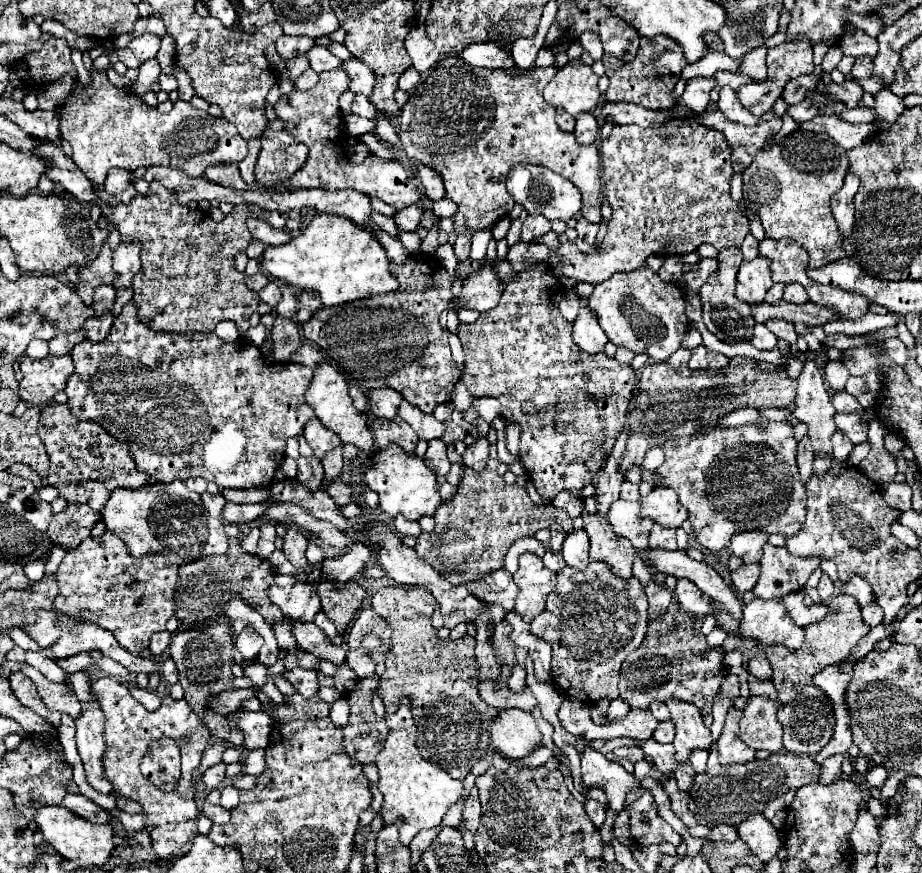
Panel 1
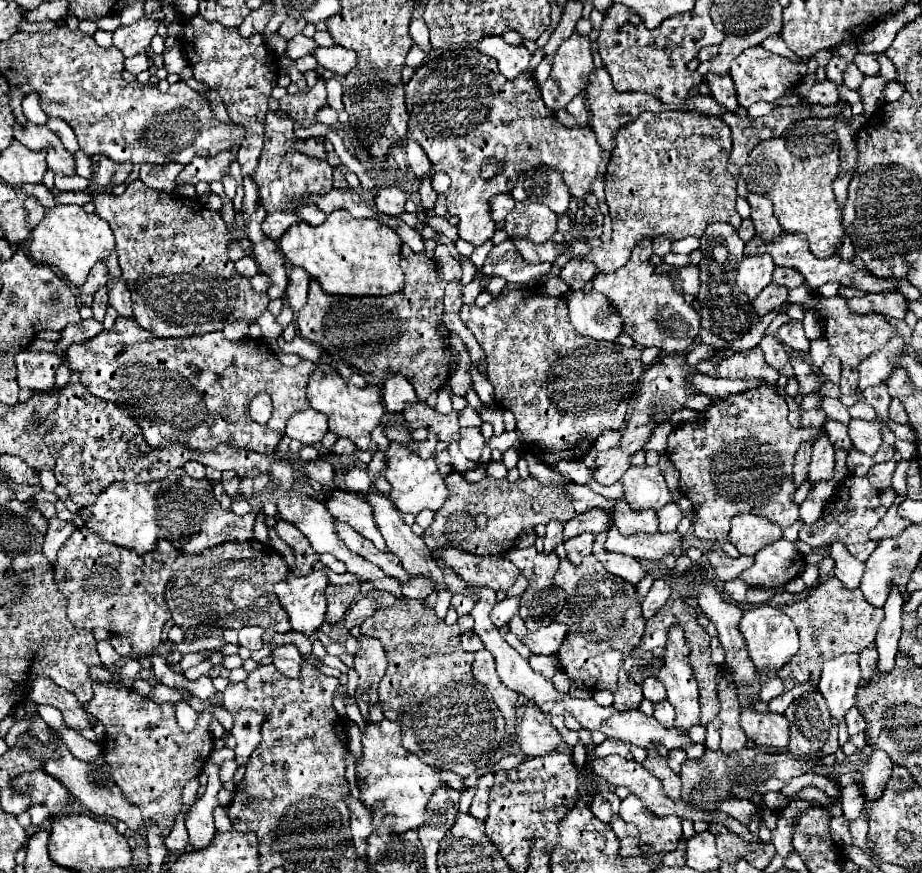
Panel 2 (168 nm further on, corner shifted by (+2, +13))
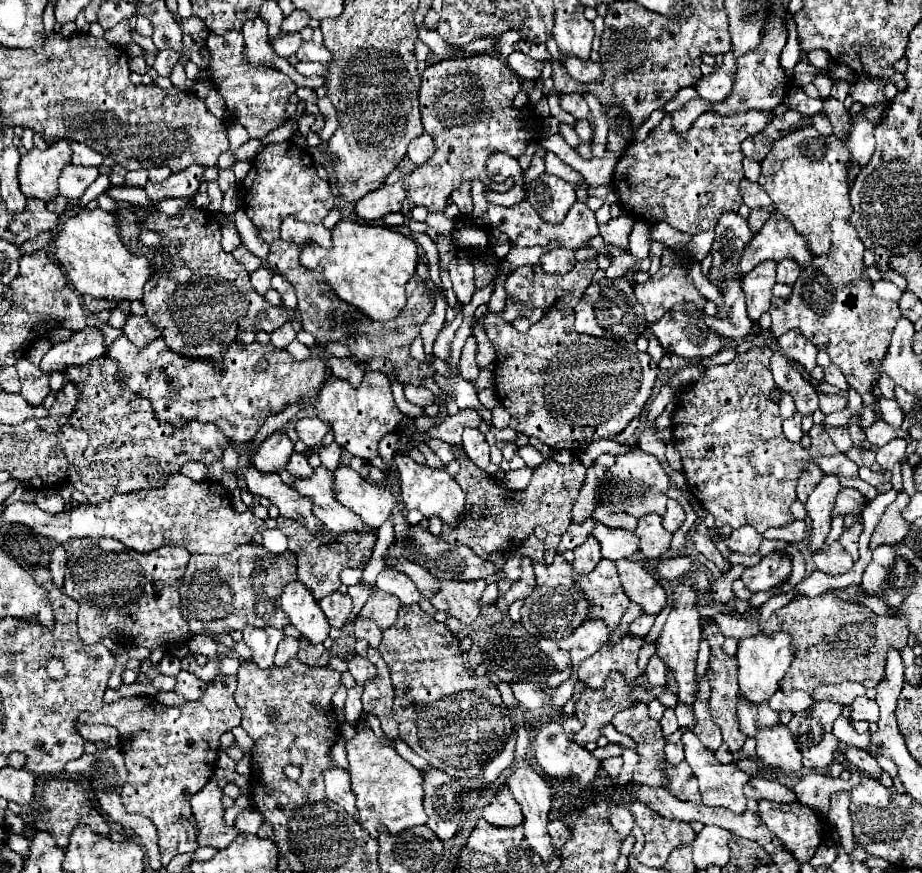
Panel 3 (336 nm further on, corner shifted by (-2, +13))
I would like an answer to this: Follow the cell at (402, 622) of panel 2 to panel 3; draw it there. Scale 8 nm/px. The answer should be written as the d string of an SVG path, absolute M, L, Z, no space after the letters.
M418 603L400 607L394 627L382 631L378 653L386 661L394 683L394 717L400 723L398 737L414 753L452 777L478 777L484 765L504 751L512 735L512 723L500 691L490 683L488 677L476 677L474 671L466 667L466 661L460 659L460 641L446 623L440 623L422 611Z

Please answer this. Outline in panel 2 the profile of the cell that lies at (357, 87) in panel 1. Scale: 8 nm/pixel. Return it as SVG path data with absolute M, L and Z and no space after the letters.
M338 45L318 47L312 55L316 57L316 61L318 61L324 69L334 71L336 75L346 75L348 71L354 69L354 63L356 63L354 51L346 51L344 47L338 47Z

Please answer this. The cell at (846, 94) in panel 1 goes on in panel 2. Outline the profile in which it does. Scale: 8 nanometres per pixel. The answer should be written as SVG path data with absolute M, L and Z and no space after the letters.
M824 81L824 83L814 83L806 95L800 95L804 103L810 103L810 105L834 105L838 103L838 91L836 91L836 85L830 83L830 81Z

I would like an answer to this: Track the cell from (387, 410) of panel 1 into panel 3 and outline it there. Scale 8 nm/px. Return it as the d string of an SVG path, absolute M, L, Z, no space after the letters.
M404 385L404 395L406 395L406 399L410 401L410 403L414 403L414 405L418 405L418 407L428 407L428 405L432 405L434 403L434 395L426 389L426 387L414 387L414 385Z

